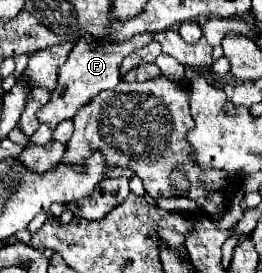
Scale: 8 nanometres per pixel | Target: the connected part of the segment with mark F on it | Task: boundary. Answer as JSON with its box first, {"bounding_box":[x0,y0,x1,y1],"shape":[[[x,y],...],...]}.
{"bounding_box":[37,38,135,130],"shape":[[[83,38],[73,46],[69,52],[67,62],[57,72],[57,88],[51,92],[51,100],[37,112],[37,120],[41,124],[47,124],[51,130],[57,128],[59,122],[69,120],[75,116],[75,112],[85,106],[91,98],[95,98],[101,90],[111,90],[119,84],[119,64],[129,54],[129,48],[135,50],[135,46],[125,42],[107,42],[103,46],[91,46]]]}

